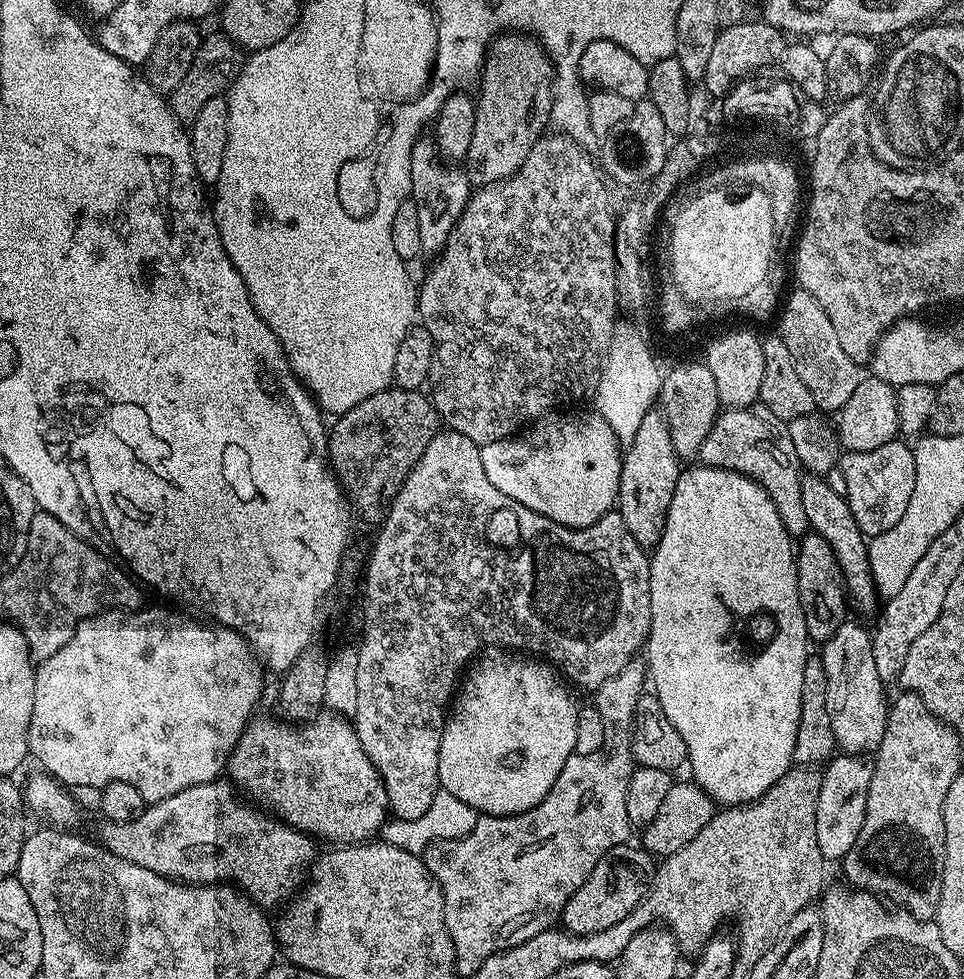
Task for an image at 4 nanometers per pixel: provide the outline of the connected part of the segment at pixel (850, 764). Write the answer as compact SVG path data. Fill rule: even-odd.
M840 754L833 757L821 773L823 782L819 787L818 804L815 807L815 829L818 848L826 862L841 861L861 833L872 777L872 764L865 760L865 757L858 754Z

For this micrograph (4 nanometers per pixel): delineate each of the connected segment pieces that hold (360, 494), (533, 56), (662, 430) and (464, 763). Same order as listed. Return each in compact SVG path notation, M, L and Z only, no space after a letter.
M389 386L335 417L334 423L328 433L328 462L340 487L357 513L380 514L386 508L384 487L388 484L389 493L395 494L404 485L404 479L422 450L436 437L442 421L423 391Z
M510 31L497 36L489 44L484 67L478 77L480 96L475 97L474 134L470 137L470 150L466 157L466 171L473 185L496 184L499 180L510 178L520 169L522 162L526 162L530 150L534 150L549 127L552 118L552 81L555 78L552 58L535 36Z
M659 410L648 412L638 426L638 434L634 434L634 438L623 449L618 497L622 522L626 522L630 534L634 534L634 542L638 542L640 548L655 549L662 538L666 514L670 510L670 498L674 498L674 486L678 486L681 471L682 461L670 442L670 426L664 413Z
M497 646L477 655L459 685L458 695L450 708L451 715L444 721L442 742L438 746L438 778L440 779L441 789L454 794L454 798L459 798L462 802L466 802L466 806L470 806L476 813L485 816L513 816L538 806L538 802L542 802L542 798L546 798L546 794L550 794L558 774L562 774L562 766L566 766L566 762L576 751L580 708L578 704L572 701L572 696L564 689L563 683L565 684L565 681L558 675L555 667L549 666L536 658L525 658L512 650L505 650Z

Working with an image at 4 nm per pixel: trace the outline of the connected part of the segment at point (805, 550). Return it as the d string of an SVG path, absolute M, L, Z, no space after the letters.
M809 531L799 537L796 553L796 577L798 578L798 598L802 602L802 614L806 618L806 634L809 641L823 646L846 622L844 616L850 612L850 601L844 587L844 575L838 566L838 558L834 558L834 550L830 550L830 542L817 532Z

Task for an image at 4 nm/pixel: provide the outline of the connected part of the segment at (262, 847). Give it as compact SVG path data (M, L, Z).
M224 778L211 780L209 784L190 786L190 790L170 794L170 798L162 798L156 804L148 804L144 812L134 818L134 822L104 822L101 825L99 843L118 858L134 862L134 866L142 866L145 870L154 870L154 874L162 874L168 880L179 880L182 884L235 886L264 910L276 908L283 900L291 901L297 895L318 855L317 841L313 837L241 798L237 789Z

